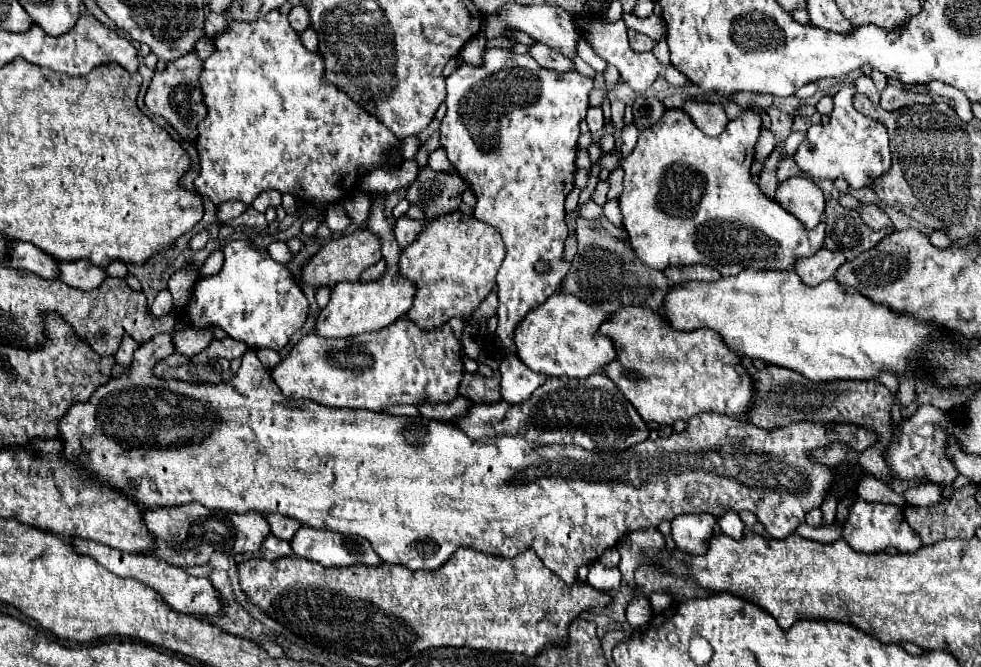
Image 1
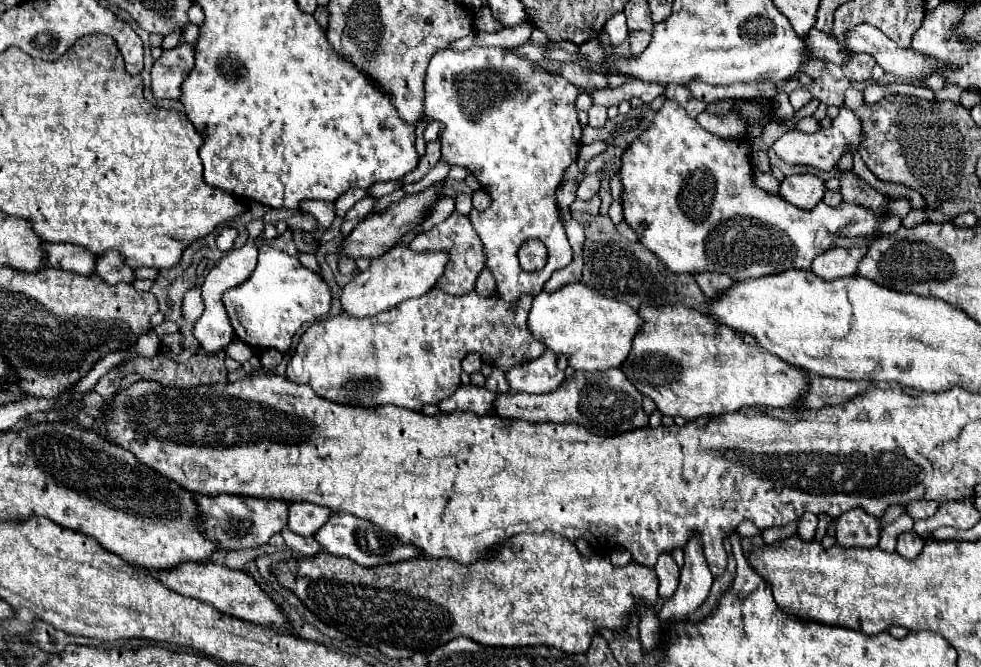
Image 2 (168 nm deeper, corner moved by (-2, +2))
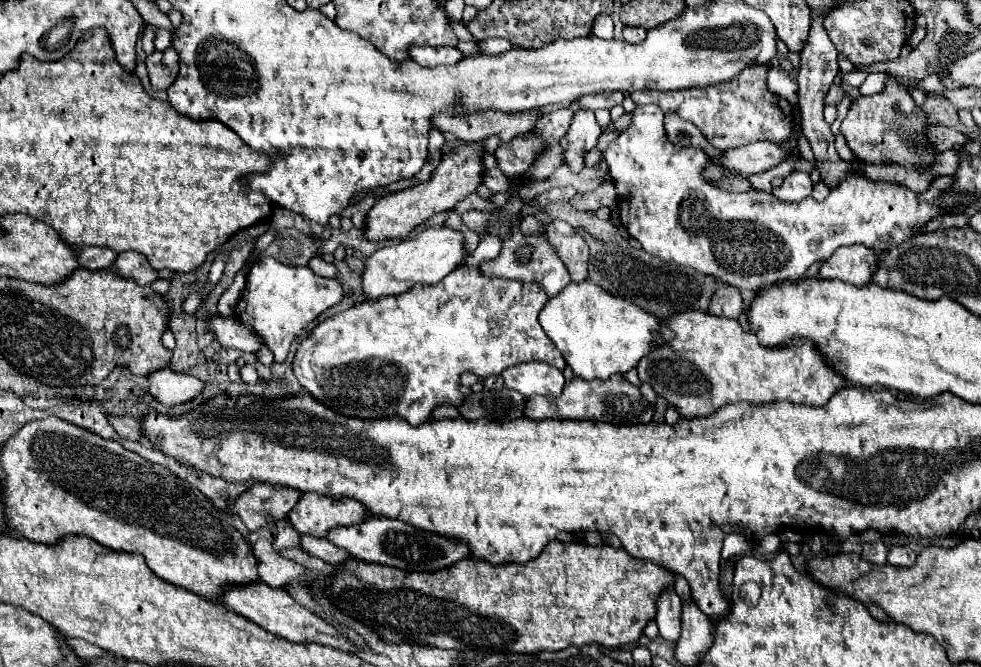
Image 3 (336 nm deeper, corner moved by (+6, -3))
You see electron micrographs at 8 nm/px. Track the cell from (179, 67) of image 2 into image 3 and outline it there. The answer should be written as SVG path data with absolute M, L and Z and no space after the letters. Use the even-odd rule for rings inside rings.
M166 48L164 52L152 52L146 58L146 66L150 72L150 82L154 90L166 90L178 72L178 56L174 48Z

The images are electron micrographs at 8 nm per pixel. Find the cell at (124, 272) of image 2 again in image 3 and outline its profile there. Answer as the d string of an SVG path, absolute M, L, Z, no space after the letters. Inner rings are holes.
M122 252L114 262L114 270L124 278L134 278L142 286L148 286L158 280L158 270L154 270L148 258L140 252Z

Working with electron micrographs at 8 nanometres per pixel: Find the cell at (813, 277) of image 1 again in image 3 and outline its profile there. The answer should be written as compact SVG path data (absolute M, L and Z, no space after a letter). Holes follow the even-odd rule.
M856 244L838 248L832 254L832 258L820 266L820 278L826 280L838 278L854 286L866 286L870 284L876 270L878 270L876 252L862 244Z

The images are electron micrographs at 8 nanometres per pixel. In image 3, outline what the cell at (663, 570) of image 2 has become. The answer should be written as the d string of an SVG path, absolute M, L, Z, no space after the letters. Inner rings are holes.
M670 588L658 598L658 614L656 624L660 628L660 636L664 640L678 640L680 636L680 614L682 614L682 602L676 596L676 592Z

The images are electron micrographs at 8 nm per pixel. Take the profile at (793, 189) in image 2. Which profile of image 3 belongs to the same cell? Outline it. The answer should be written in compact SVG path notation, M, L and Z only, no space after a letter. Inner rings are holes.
M790 172L784 178L784 184L778 190L772 190L772 194L784 202L800 202L812 192L812 180L808 172Z

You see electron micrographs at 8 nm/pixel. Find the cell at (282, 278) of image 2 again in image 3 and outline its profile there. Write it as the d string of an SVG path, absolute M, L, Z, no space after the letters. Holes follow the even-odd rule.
M260 256L246 278L242 300L236 306L238 318L252 330L256 330L264 344L272 350L276 362L284 362L290 344L316 320L324 310L338 304L344 298L344 288L336 278L316 276L308 266L286 266L272 256Z

